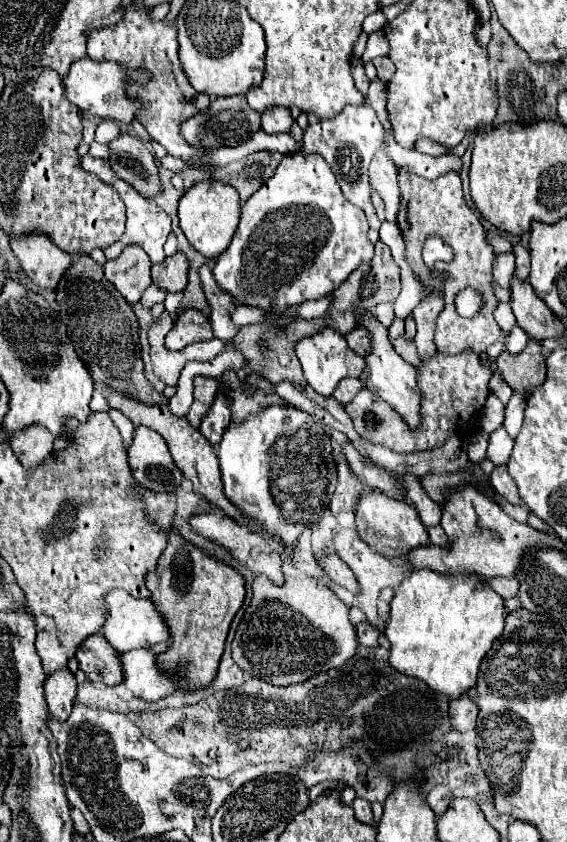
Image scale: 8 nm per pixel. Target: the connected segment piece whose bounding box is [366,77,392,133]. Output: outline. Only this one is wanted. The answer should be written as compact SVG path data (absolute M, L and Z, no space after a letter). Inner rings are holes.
M378 77L370 83L368 95L366 95L366 103L376 111L380 123L384 125L384 131L390 133L392 127L390 127L390 121L388 121L388 117L386 117L386 109L384 109L384 105L386 105L386 83L380 81Z

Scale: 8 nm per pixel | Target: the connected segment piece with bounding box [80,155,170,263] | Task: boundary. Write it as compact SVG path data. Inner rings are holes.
M84 155L84 157L80 159L80 165L82 165L84 171L96 173L96 177L100 177L104 183L112 185L112 187L120 193L122 201L126 203L126 215L128 215L126 231L124 231L124 235L122 235L116 243L112 243L110 247L104 249L106 257L108 257L108 259L116 259L116 257L124 251L124 247L128 247L128 245L138 245L138 247L142 247L142 249L150 255L152 263L160 263L160 261L166 257L166 255L164 255L164 243L166 243L166 237L168 237L168 233L170 233L170 217L168 217L154 201L142 197L132 185L128 185L124 179L120 179L120 177L112 171L112 167L110 167L110 163L108 163L106 159L98 159L98 157L92 157L92 155Z

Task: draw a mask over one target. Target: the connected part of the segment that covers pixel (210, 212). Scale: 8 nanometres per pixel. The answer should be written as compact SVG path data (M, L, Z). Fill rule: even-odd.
M206 179L194 183L178 203L178 217L180 217L180 227L192 247L202 253L208 259L216 259L220 253L224 253L230 245L230 239L236 231L238 219L240 219L240 197L236 189L230 185L216 181L216 179Z

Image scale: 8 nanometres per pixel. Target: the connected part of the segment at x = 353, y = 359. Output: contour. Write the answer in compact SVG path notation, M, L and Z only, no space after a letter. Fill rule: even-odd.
M326 327L320 333L316 333L314 337L306 337L300 339L296 345L296 355L302 363L302 371L304 377L308 381L308 385L320 393L320 395L332 395L332 391L336 389L338 381L344 377L360 377L364 371L364 357L360 357L358 353L354 353L352 349L348 349L344 337L340 333L336 333L334 329Z

